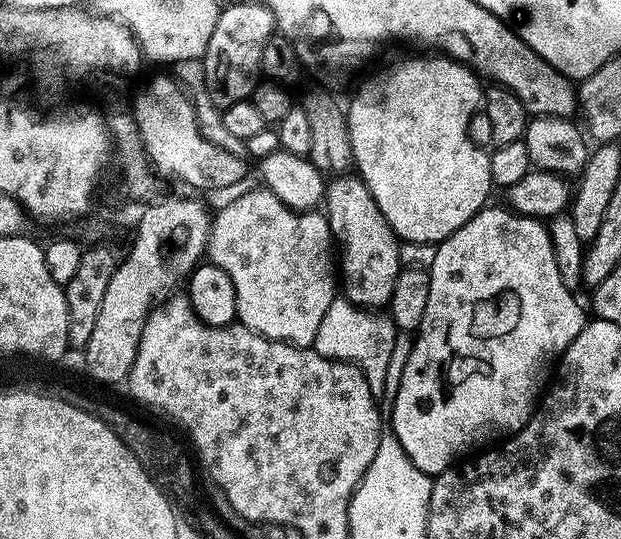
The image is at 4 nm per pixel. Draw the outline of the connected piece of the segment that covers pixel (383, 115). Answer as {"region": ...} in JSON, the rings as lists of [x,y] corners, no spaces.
{"region":[[[423,54],[427,56],[411,56],[408,60],[399,60],[396,64],[388,66],[384,72],[379,72],[376,76],[371,76],[355,93],[351,96],[351,105],[346,105],[345,113],[347,120],[348,142],[352,148],[352,158],[354,167],[364,184],[374,195],[375,205],[379,208],[379,213],[387,219],[387,225],[393,229],[396,237],[400,241],[408,240],[411,244],[431,244],[438,245],[456,232],[465,222],[469,222],[478,214],[488,203],[487,195],[493,192],[491,183],[491,157],[485,151],[482,152],[477,145],[471,141],[471,136],[467,131],[471,128],[471,119],[475,116],[475,111],[480,111],[484,103],[483,88],[480,77],[466,64],[452,60],[450,57],[442,54]]]}

